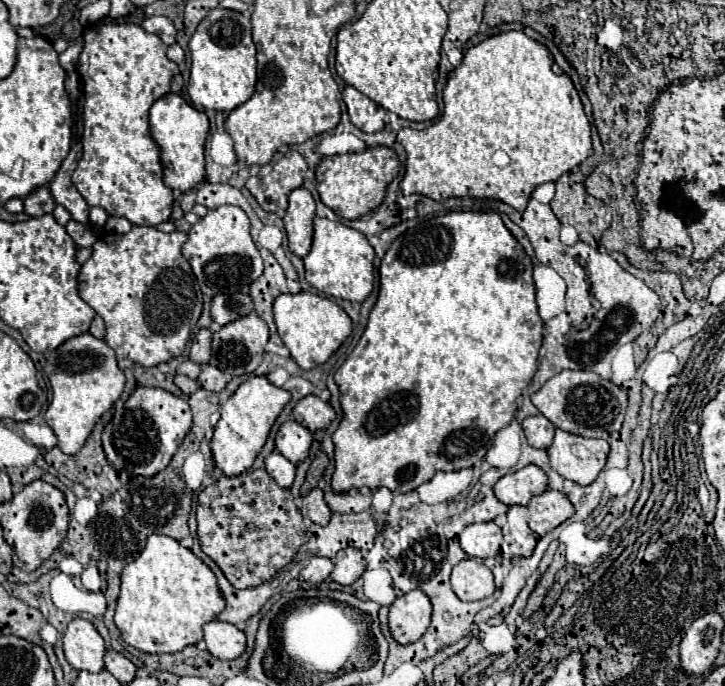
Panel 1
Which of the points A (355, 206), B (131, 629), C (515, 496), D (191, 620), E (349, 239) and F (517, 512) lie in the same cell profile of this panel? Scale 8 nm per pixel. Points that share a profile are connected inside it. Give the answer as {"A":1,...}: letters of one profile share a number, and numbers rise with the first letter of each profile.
{"A":1,"B":2,"C":3,"D":2,"E":4,"F":5}

